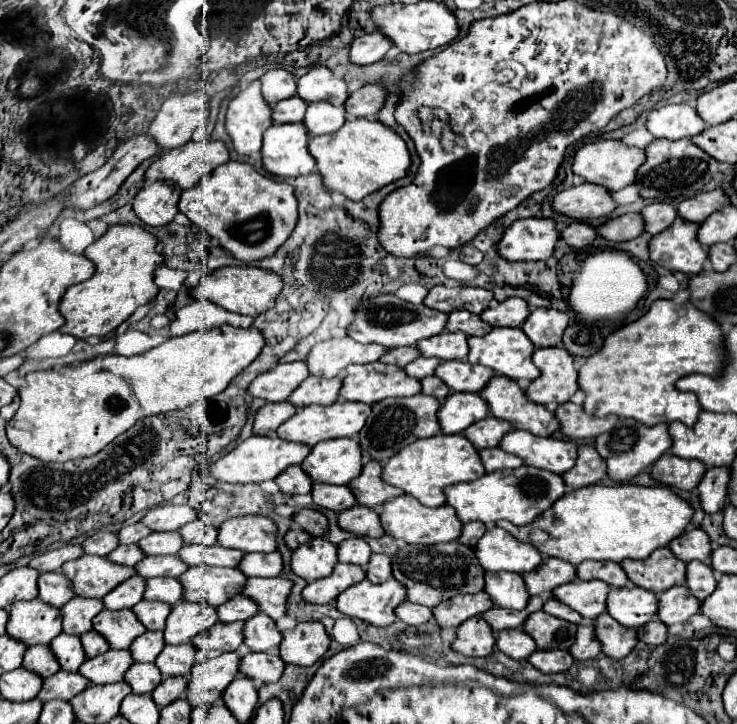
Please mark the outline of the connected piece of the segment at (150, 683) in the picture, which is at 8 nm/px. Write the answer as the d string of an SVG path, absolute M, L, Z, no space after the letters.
M134 662L124 680L130 684L134 694L152 694L154 688L158 686L158 682L162 680L162 676L158 674L158 668L154 664L138 664Z

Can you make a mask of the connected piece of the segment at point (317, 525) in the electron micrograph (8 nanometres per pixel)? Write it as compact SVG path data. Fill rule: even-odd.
M304 508L304 510L300 510L300 512L296 512L292 516L292 520L302 530L306 530L310 536L324 536L324 528L328 528L326 516L320 510L316 510L316 508Z

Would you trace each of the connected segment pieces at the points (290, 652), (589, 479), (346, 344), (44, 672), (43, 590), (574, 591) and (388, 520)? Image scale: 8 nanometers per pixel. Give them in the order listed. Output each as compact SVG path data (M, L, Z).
M302 622L292 630L282 632L280 658L286 664L312 666L330 646L330 638L320 622Z
M582 444L578 448L578 460L574 464L572 470L562 474L562 480L568 488L584 488L590 484L596 484L602 476L606 474L606 462L602 462L602 458L598 458L598 452L594 450L594 446Z
M332 338L316 344L308 356L308 372L320 378L340 376L350 364L370 364L376 362L386 348L378 344L358 344L352 338Z
M30 646L24 654L22 668L36 672L40 678L48 678L58 672L58 662L54 662L48 646Z
M50 572L50 574L40 574L38 578L38 598L44 604L60 608L70 598L74 598L74 592L70 590L66 578L62 578L62 572Z
M572 580L568 584L556 586L556 590L552 590L552 598L570 606L584 618L598 618L604 612L604 602L608 592L610 586L606 586L606 582Z
M408 494L388 500L382 506L380 522L382 522L382 528L386 534L390 534L396 540L404 540L406 544L430 546L430 544L438 544L438 542L452 542L462 532L462 522L458 522L458 518L454 518L454 510L450 510L450 506L426 508L426 506L420 506L420 502L410 498Z

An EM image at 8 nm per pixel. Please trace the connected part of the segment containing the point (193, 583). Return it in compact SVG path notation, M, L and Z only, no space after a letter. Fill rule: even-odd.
M194 566L188 568L178 578L178 582L182 584L182 600L216 608L242 590L242 586L246 584L246 576L236 568Z

